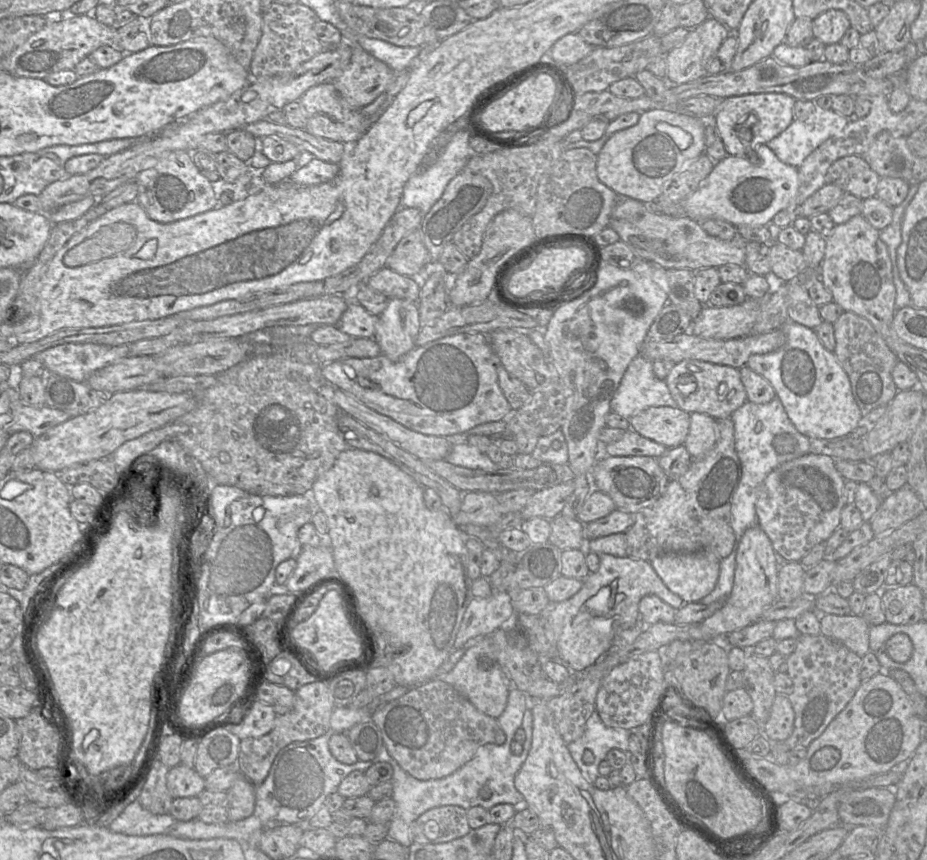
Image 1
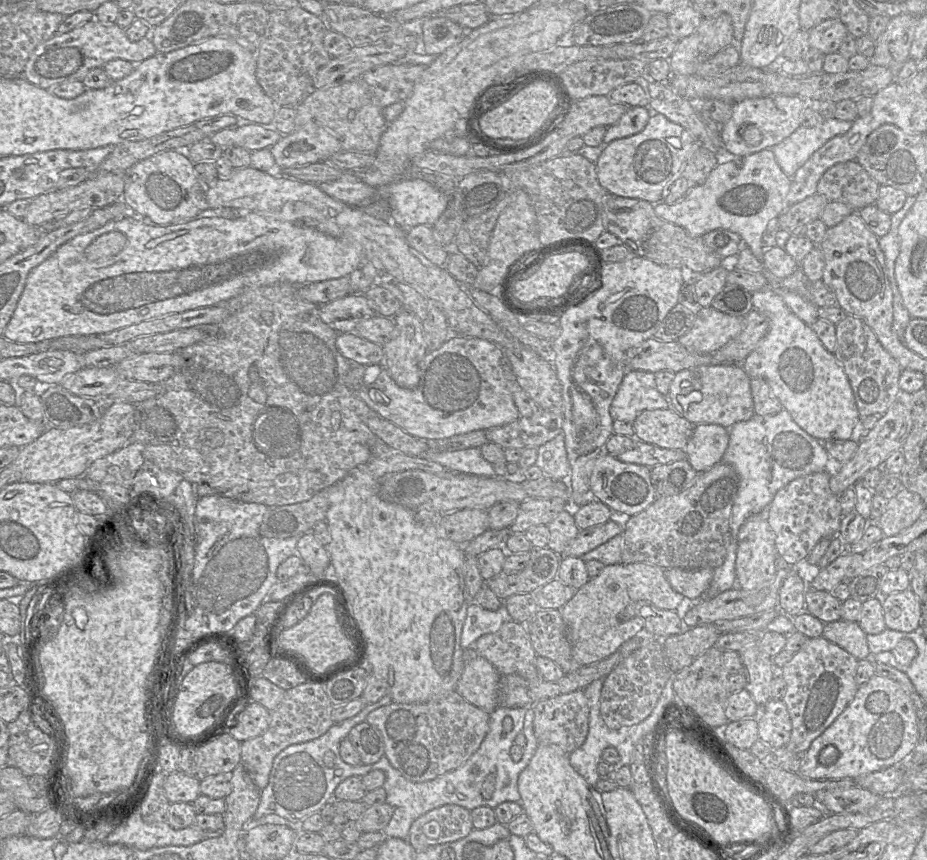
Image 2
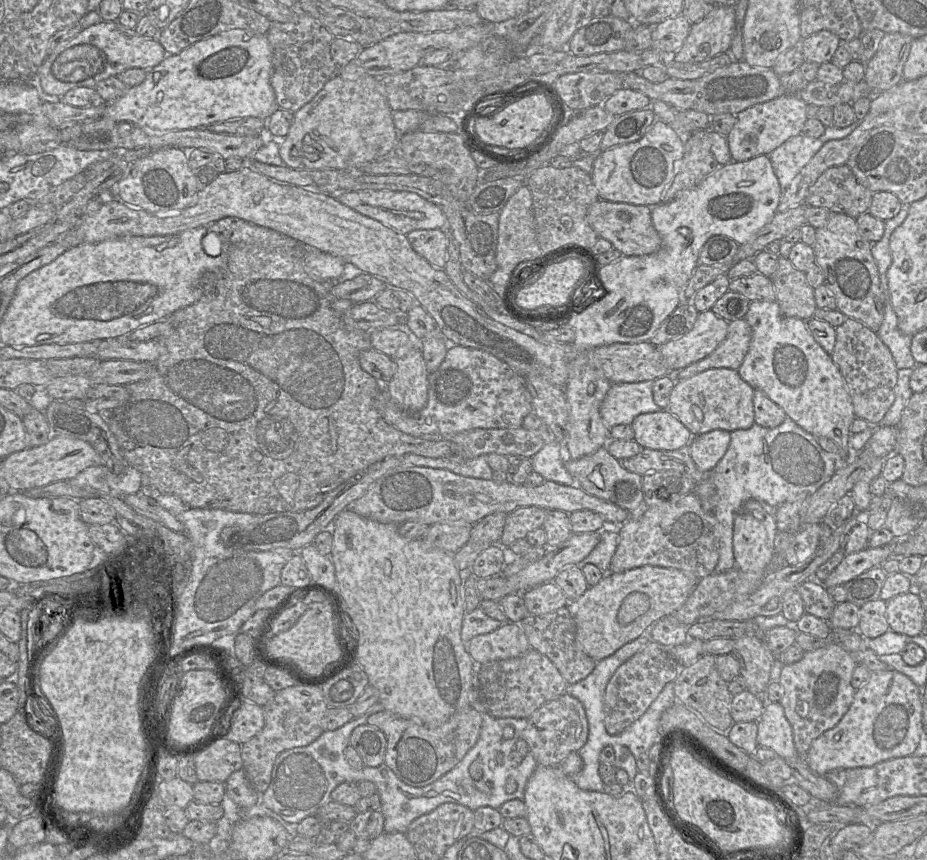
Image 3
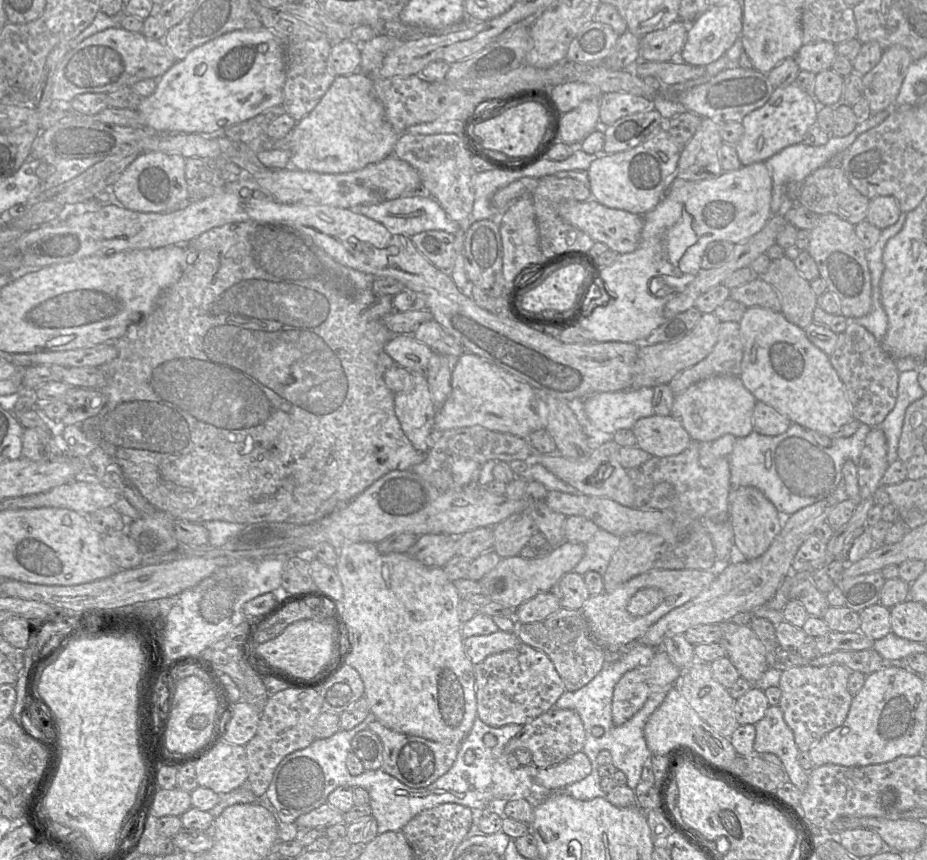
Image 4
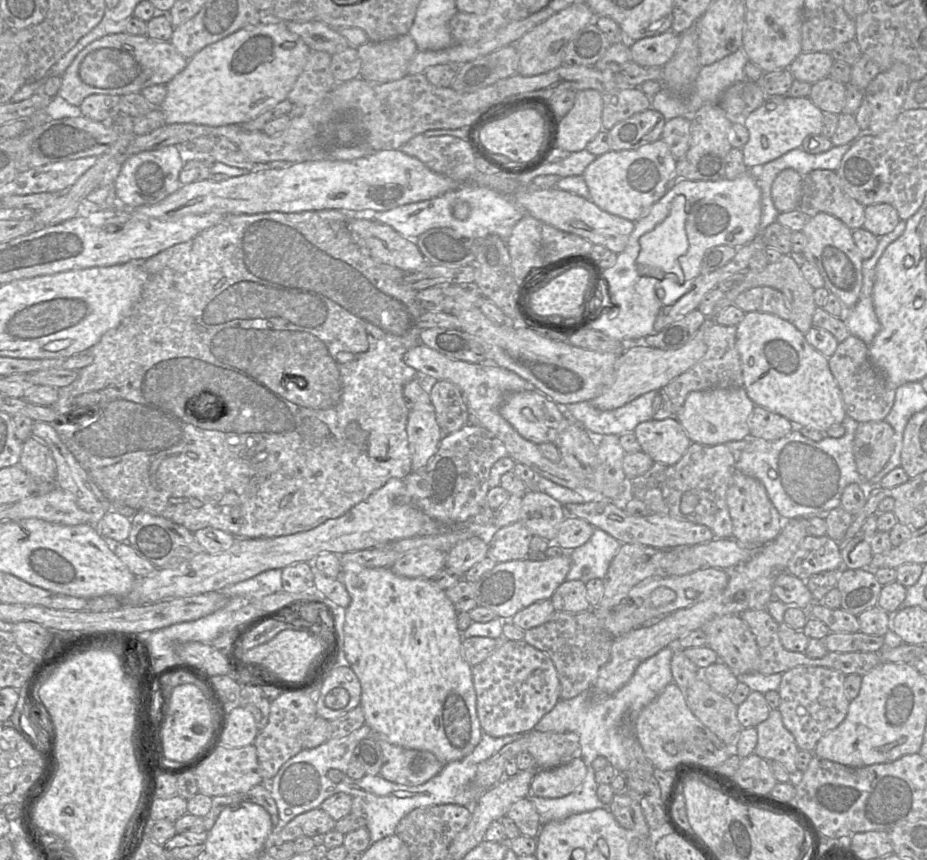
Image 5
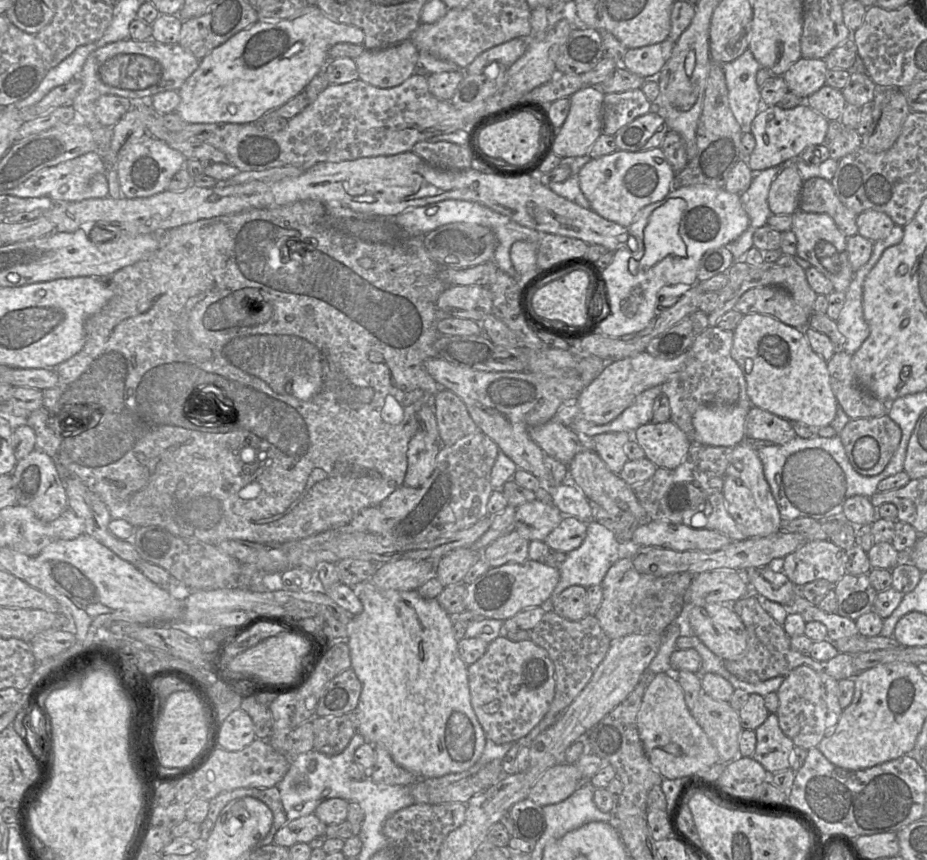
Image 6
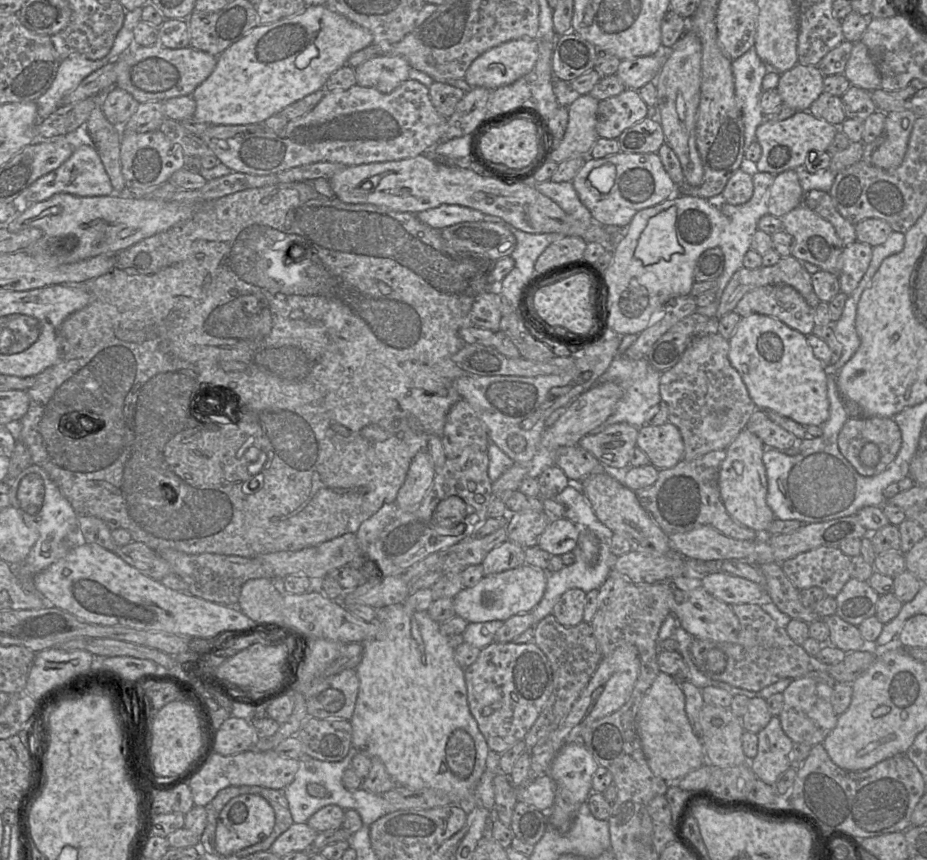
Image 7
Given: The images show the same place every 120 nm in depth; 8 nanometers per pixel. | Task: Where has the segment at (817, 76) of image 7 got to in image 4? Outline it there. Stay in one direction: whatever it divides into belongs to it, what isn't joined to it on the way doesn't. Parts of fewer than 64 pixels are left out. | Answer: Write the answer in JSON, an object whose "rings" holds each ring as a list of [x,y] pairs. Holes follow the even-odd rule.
{"rings":[[[817,41],[802,45],[795,59],[800,70],[818,74],[831,69],[836,55],[835,44],[828,41]]]}

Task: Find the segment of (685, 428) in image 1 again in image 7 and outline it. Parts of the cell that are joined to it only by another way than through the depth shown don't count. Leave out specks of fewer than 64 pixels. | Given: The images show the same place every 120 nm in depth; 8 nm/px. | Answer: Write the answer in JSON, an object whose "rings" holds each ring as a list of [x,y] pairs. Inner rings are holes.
{"rings":[[[669,421],[659,426],[647,424],[639,428],[636,445],[658,469],[672,468],[684,457],[682,435]]]}

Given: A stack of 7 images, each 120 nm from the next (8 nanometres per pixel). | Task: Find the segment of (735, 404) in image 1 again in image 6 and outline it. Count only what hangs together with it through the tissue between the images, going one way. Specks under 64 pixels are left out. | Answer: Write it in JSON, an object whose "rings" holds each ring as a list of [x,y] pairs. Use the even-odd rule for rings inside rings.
{"rings":[[[712,405],[700,407],[693,415],[692,443],[733,448],[745,439],[745,421],[751,407],[738,405]]]}

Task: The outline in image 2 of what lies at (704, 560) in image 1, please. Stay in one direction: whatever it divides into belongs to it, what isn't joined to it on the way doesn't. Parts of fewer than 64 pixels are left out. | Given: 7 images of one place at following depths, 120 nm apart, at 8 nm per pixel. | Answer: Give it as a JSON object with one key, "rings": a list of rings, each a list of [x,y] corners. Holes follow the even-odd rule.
{"rings":[[[668,568],[665,576],[678,593],[682,594],[687,601],[697,601],[705,598],[714,575],[713,568],[685,570],[681,568]]]}

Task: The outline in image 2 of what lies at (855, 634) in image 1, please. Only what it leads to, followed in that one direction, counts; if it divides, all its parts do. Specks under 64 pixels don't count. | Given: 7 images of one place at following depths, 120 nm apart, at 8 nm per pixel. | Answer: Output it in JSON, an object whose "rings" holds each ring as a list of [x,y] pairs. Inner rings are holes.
{"rings":[[[840,619],[826,623],[822,636],[853,655],[858,661],[871,658],[867,634],[861,629],[858,622]]]}

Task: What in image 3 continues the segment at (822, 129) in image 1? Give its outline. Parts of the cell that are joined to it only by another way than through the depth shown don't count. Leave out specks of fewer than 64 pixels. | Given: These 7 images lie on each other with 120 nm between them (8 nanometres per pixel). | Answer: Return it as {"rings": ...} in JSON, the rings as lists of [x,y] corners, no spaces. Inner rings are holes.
{"rings":[[[854,122],[845,128],[826,127],[824,133],[818,138],[799,134],[770,152],[767,156],[770,158],[782,193],[827,141],[845,138],[854,131],[858,123]]]}

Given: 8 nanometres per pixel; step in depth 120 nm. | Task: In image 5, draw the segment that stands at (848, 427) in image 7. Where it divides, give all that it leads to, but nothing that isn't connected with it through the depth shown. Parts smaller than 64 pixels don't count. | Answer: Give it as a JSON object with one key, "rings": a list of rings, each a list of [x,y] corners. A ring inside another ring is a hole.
{"rings":[[[885,420],[883,421],[869,421],[869,422],[861,422],[858,424],[858,427],[855,432],[854,437],[854,445],[853,445],[853,453],[854,447],[856,447],[856,467],[859,474],[866,480],[871,480],[874,476],[876,476],[887,464],[893,449],[894,449],[894,430],[890,424],[888,424]]]}

